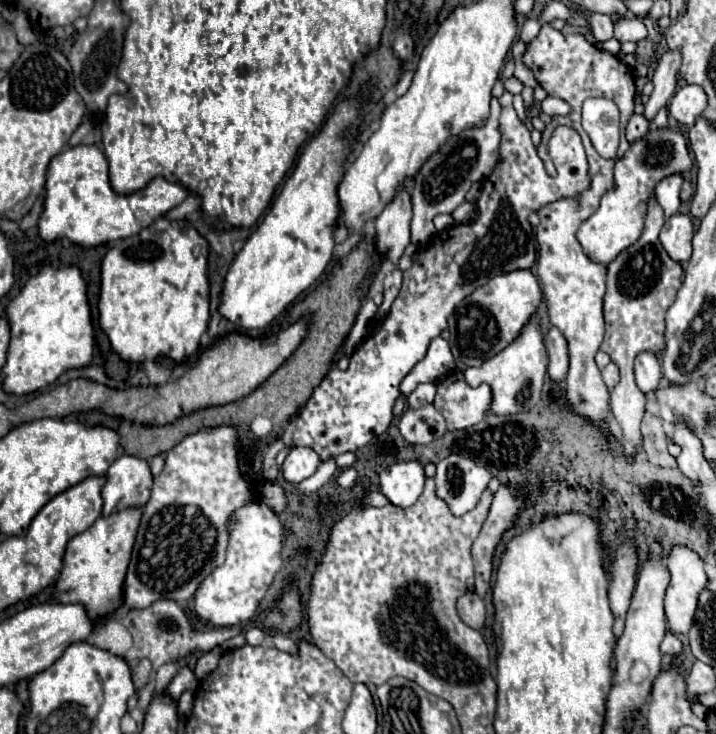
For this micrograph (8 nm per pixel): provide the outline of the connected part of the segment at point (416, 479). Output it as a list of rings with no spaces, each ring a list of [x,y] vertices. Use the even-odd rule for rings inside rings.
[[[420,460],[398,462],[380,474],[380,492],[384,492],[394,506],[410,508],[422,494],[424,482],[426,474]]]

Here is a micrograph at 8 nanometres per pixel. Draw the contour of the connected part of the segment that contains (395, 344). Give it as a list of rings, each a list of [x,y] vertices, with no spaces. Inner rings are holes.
[[[504,90],[500,96],[502,114],[500,114],[500,132],[502,132],[502,144],[500,144],[500,162],[496,164],[496,170],[492,172],[490,180],[482,184],[482,194],[478,198],[478,218],[472,224],[466,226],[454,226],[444,234],[438,234],[434,242],[428,246],[426,252],[412,264],[410,270],[404,272],[404,282],[400,288],[398,298],[392,302],[392,308],[388,312],[388,318],[384,318],[380,332],[376,332],[372,338],[366,338],[364,344],[356,348],[356,352],[350,358],[348,370],[330,370],[324,380],[314,388],[310,400],[300,410],[296,428],[294,428],[294,446],[308,446],[312,448],[322,462],[328,458],[336,458],[344,452],[356,452],[358,448],[366,446],[372,438],[384,434],[392,422],[392,406],[400,394],[398,386],[402,378],[414,368],[416,362],[420,362],[426,356],[430,340],[440,336],[442,330],[448,328],[448,316],[454,312],[454,308],[474,292],[474,288],[480,288],[490,278],[500,276],[502,272],[514,272],[518,268],[532,268],[536,262],[536,234],[528,222],[528,216],[532,212],[538,212],[538,208],[552,204],[554,200],[566,198],[566,196],[578,196],[586,184],[590,184],[590,168],[586,164],[586,154],[580,136],[576,138],[576,162],[560,164],[560,182],[550,178],[544,170],[542,160],[536,154],[536,148],[530,140],[530,130],[518,120],[516,110],[512,108],[512,94]],[[512,214],[518,220],[520,228],[512,228]]]

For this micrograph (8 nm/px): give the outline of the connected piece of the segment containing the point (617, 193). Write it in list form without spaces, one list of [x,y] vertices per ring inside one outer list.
[[[652,128],[642,140],[634,142],[626,156],[622,160],[616,160],[614,178],[616,188],[606,192],[602,196],[600,208],[578,228],[576,238],[584,250],[584,254],[602,264],[608,266],[622,250],[626,250],[630,244],[634,244],[644,228],[644,214],[650,194],[654,192],[654,186],[670,176],[670,174],[684,174],[692,168],[692,160],[686,148],[684,136],[674,128]]]

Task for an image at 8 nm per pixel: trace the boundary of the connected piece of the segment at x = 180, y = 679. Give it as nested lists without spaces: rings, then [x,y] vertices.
[[[184,666],[184,668],[178,672],[178,676],[176,676],[162,692],[164,692],[166,696],[170,696],[172,700],[178,700],[180,694],[182,694],[184,690],[190,690],[192,686],[198,686],[198,680],[196,680],[194,672],[192,672],[188,666]]]

